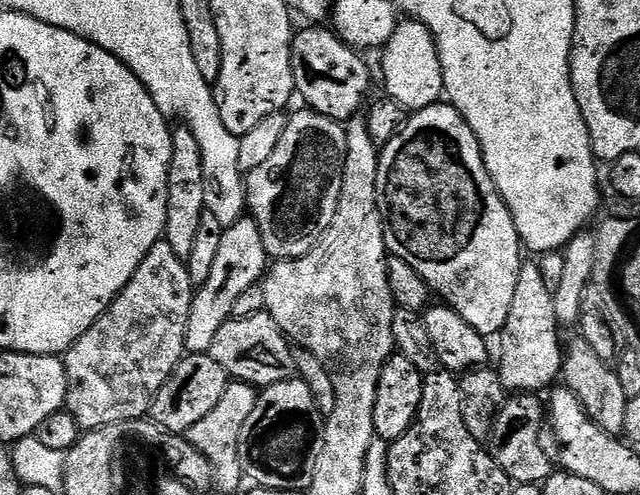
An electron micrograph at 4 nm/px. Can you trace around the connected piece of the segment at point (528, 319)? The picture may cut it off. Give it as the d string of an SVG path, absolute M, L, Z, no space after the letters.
M523 261L520 276L516 276L516 292L512 295L512 304L508 308L508 320L500 335L502 355L498 358L496 369L498 379L502 381L503 391L531 392L530 390L542 390L545 386L553 387L555 385L553 382L559 381L564 357L564 342L563 339L558 339L558 330L560 331L560 323L556 320L554 291L548 288L548 284L544 284L544 272L540 272L537 261Z

